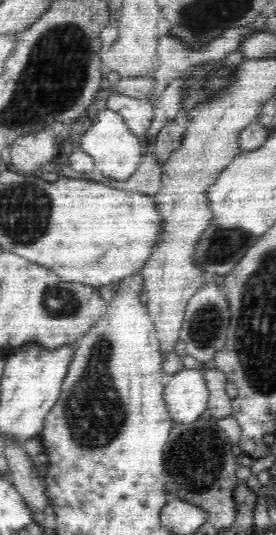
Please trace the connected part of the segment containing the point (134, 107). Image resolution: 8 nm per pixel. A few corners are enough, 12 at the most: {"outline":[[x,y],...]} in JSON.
{"outline":[[107,93],[107,108],[124,117],[143,139],[153,121],[153,104]]}

